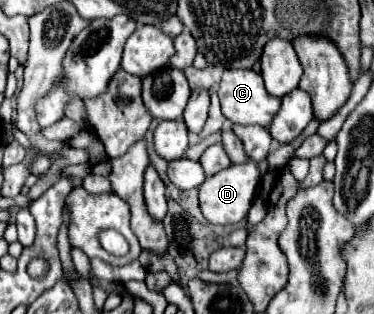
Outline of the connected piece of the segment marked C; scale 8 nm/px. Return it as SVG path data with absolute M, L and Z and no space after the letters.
M226 70L218 88L222 114L232 124L270 126L280 98L266 92L262 76L254 70Z

